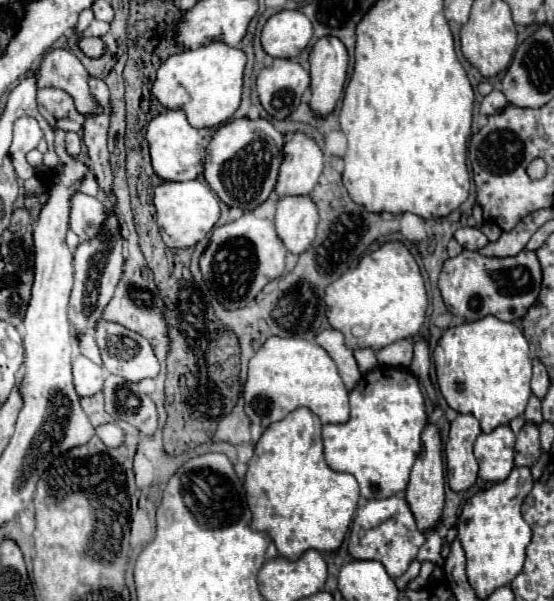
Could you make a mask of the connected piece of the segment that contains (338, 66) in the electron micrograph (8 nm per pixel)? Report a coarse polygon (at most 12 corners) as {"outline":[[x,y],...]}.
{"outline":[[325,36],[309,54],[311,100],[329,116],[343,96],[349,54]]}

